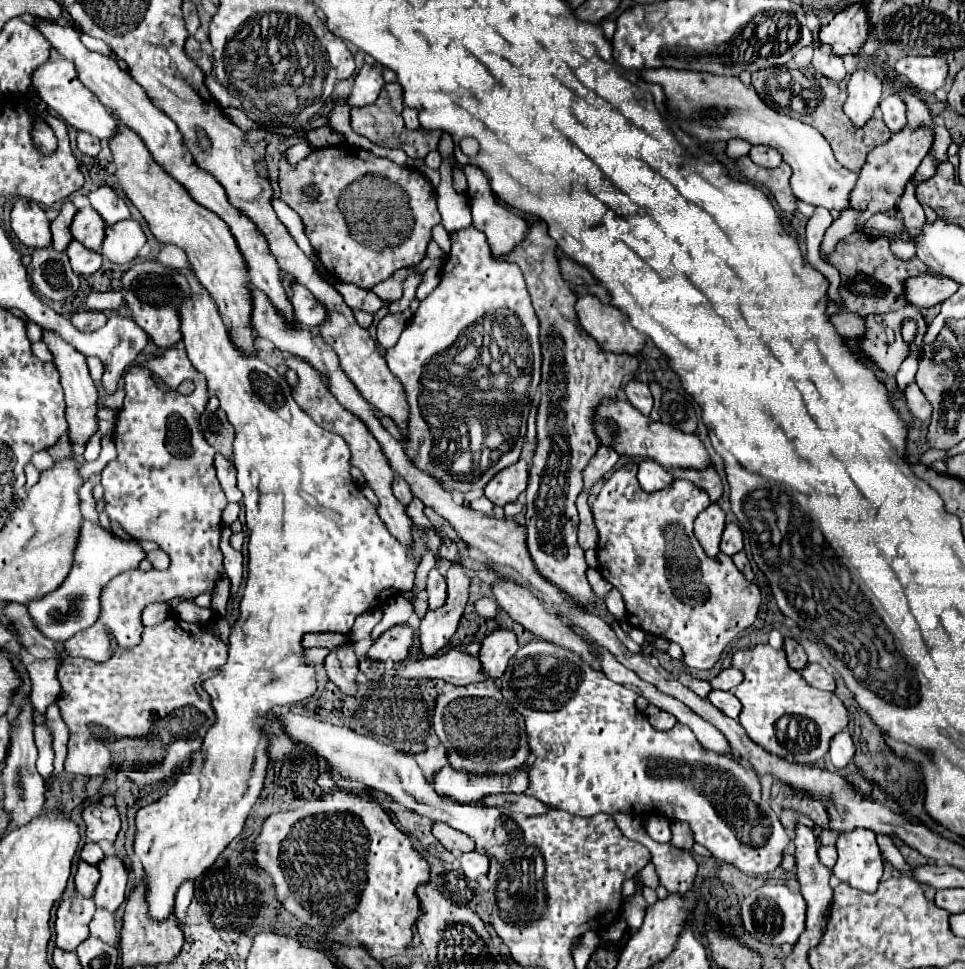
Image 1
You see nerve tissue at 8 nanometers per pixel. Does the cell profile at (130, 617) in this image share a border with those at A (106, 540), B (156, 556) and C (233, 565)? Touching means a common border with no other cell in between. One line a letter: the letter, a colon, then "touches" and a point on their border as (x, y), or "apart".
A: touches (100, 603)
B: touches (169, 558)
C: touches (221, 552)

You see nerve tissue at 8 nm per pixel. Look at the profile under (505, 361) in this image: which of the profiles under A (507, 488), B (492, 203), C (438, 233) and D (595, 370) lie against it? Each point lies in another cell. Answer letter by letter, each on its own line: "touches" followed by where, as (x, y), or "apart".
A: touches (499, 471)
B: touches (487, 241)
C: touches (449, 242)
D: touches (535, 312)

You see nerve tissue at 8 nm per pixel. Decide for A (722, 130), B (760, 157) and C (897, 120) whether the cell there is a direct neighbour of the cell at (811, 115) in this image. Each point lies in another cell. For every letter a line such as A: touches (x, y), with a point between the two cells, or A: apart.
A: touches (806, 123)
B: apart
C: touches (885, 123)

